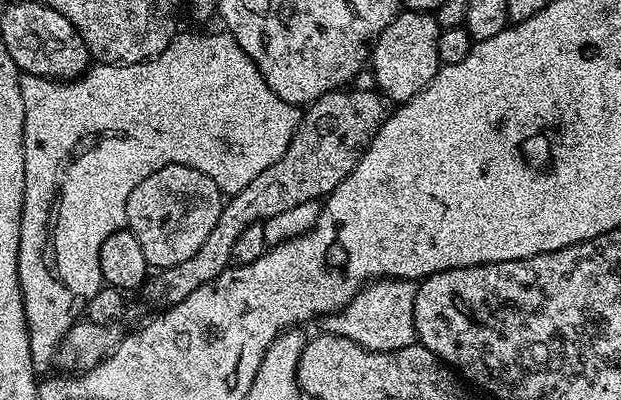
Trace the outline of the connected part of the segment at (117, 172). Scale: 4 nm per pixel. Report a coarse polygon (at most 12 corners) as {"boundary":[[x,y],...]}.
{"boundary":[[225,31],[20,80],[35,367],[103,288],[128,195],[239,193],[299,106]]}

